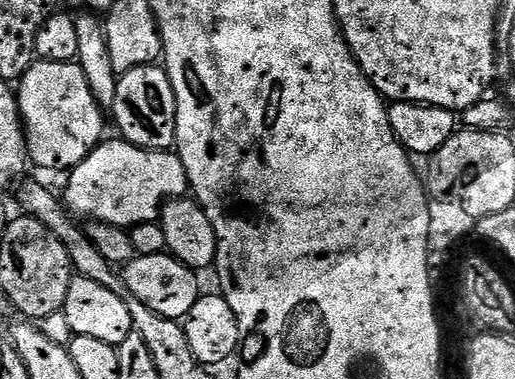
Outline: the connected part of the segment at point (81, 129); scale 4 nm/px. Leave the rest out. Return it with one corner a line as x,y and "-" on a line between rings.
77,61
31,63
22,78
17,80
16,100
26,136
26,154
33,166
35,163
46,171
69,172
103,142
102,109

